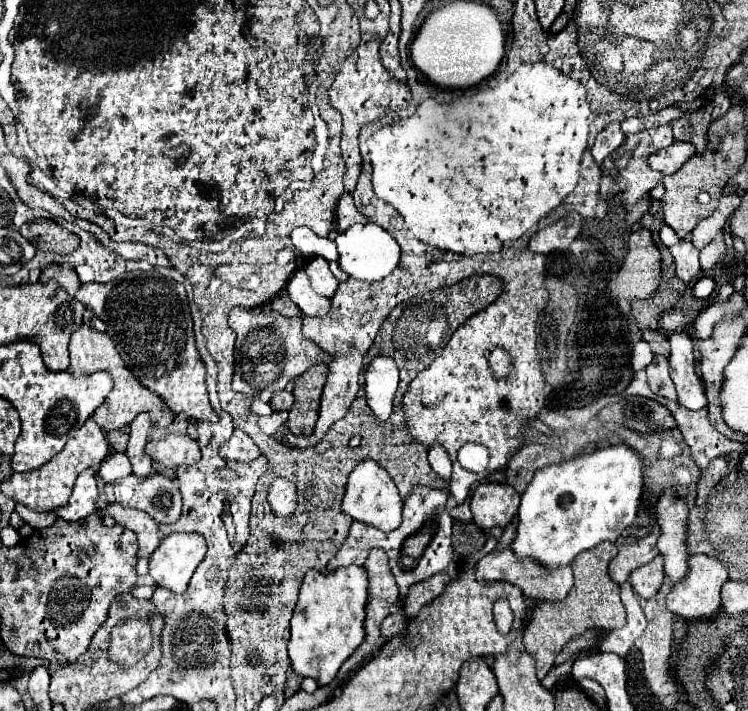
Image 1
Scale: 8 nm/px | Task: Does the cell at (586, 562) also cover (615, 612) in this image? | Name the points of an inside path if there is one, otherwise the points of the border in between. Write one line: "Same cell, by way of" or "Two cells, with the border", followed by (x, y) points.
Same cell, by way of (605, 595), (605, 604)

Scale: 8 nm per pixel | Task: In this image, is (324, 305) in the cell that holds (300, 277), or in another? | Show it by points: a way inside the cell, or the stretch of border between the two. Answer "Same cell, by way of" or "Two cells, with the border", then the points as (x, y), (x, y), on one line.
Same cell, by way of (317, 301)

